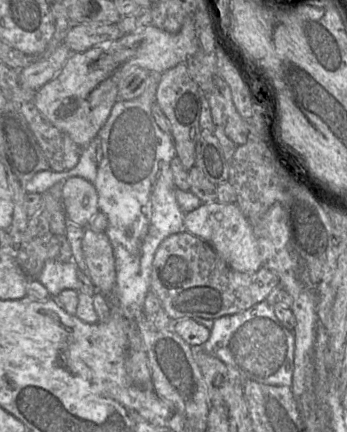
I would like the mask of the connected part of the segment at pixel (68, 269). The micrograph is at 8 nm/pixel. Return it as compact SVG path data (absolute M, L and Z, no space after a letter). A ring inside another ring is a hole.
M47 260L37 280L45 286L50 297L55 298L64 289L79 292L78 270L73 260L70 262Z

